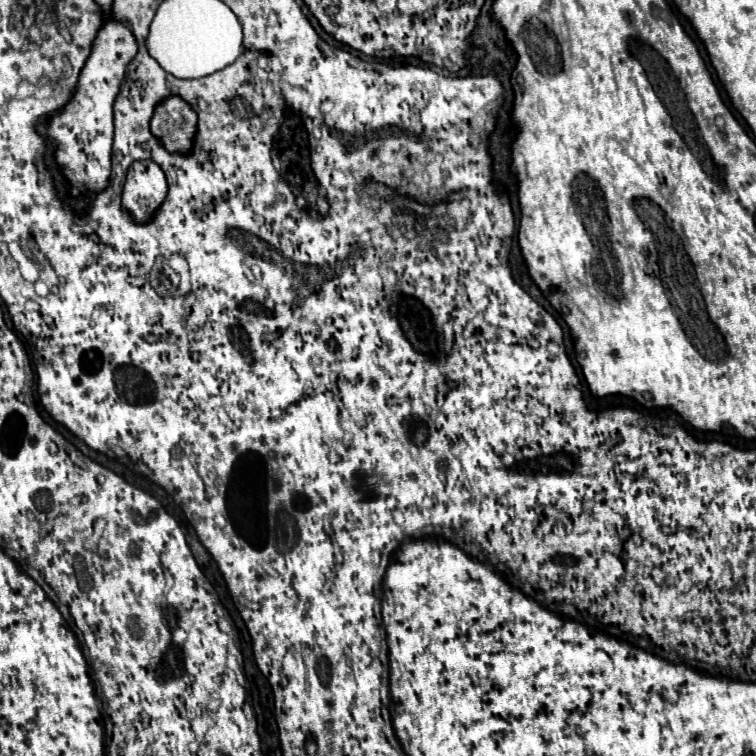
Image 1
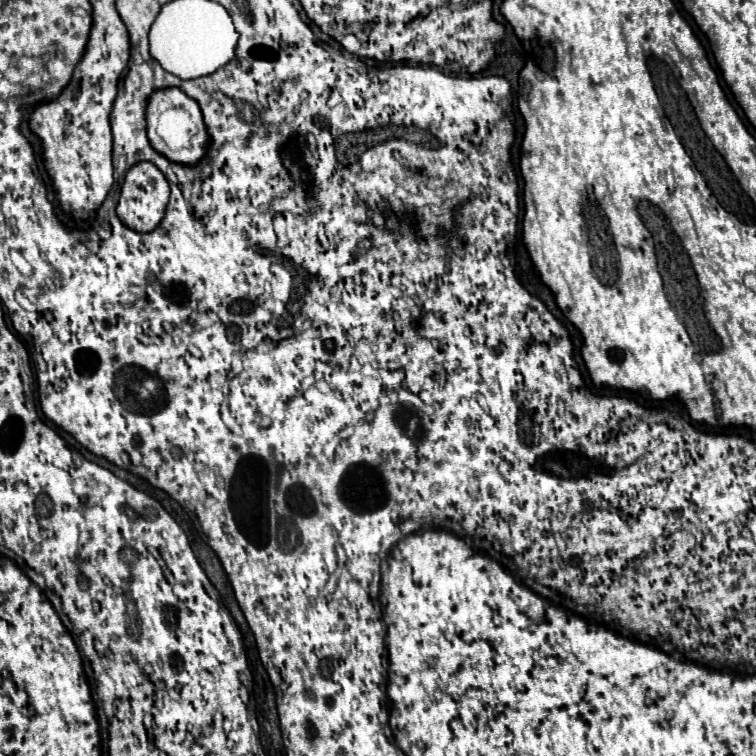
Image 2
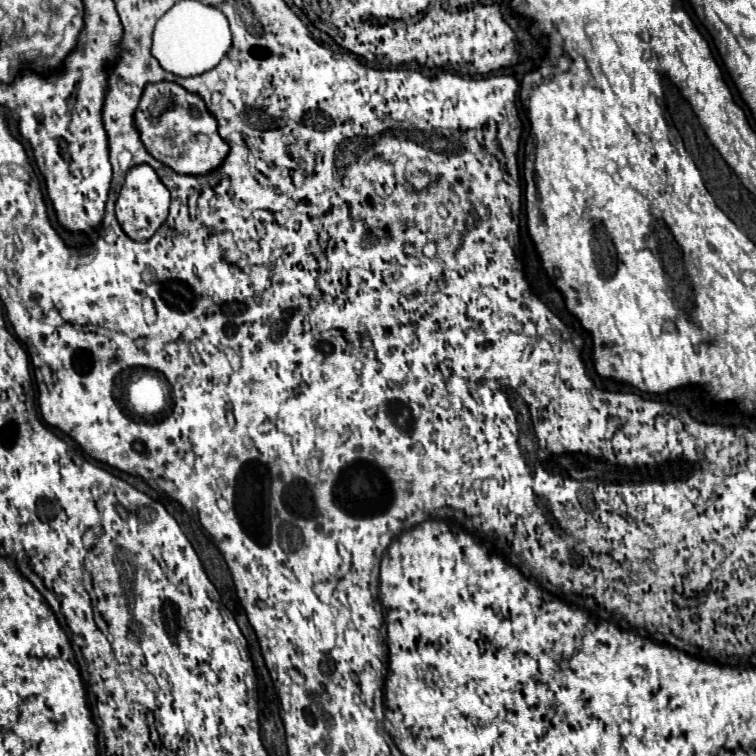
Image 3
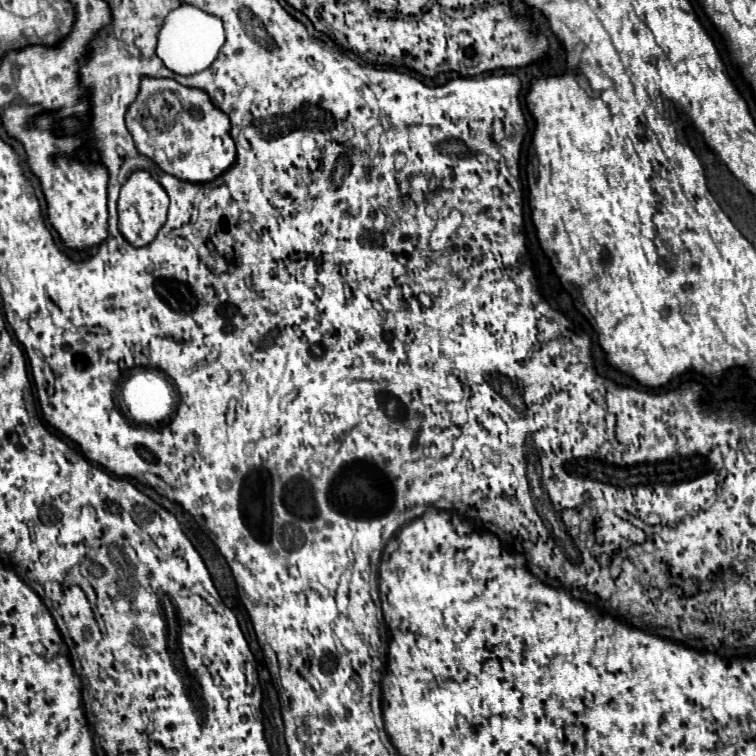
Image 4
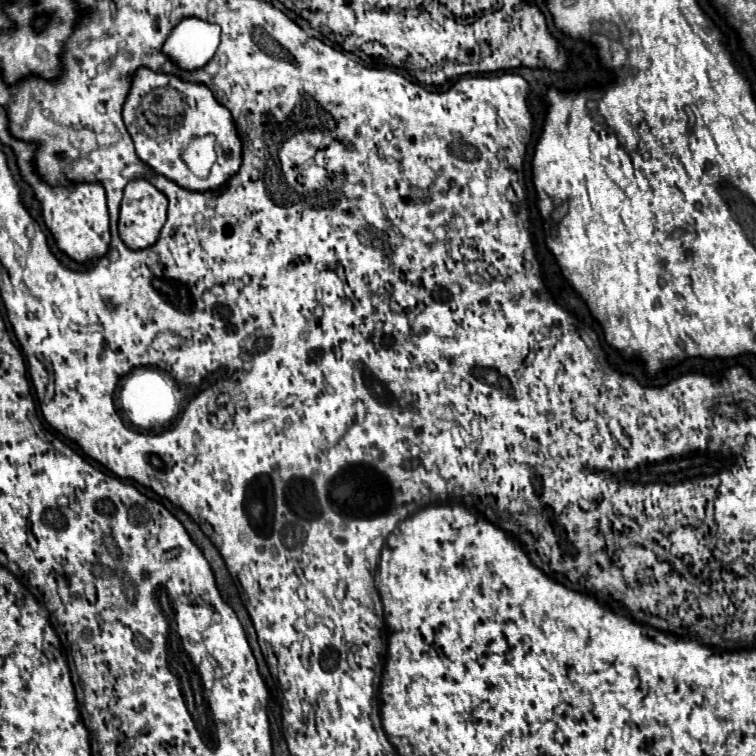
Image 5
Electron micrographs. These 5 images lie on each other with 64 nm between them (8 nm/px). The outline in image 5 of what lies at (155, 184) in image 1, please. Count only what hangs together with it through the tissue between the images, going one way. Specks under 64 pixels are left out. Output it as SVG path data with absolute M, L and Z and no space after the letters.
M146 178L130 180L124 188L124 198L120 204L120 222L118 222L120 238L124 240L124 244L132 250L142 250L152 246L166 222L166 208L168 208L168 198L152 182L148 182Z

